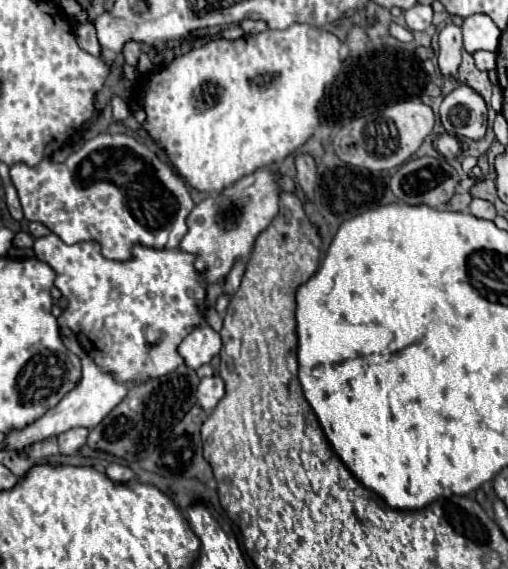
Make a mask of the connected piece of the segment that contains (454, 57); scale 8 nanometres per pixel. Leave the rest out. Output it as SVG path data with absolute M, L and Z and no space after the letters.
M448 23L440 31L440 51L438 51L438 67L444 75L454 75L460 65L462 55L462 29L454 23Z

